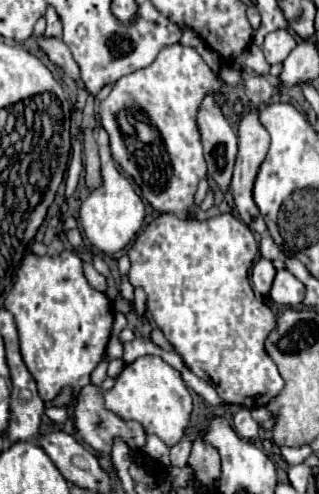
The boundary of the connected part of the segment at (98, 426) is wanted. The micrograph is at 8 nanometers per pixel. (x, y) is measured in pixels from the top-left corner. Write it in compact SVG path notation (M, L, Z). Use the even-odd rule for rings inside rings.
M88 384L80 390L74 420L78 436L96 450L110 452L114 436L124 438L134 450L142 450L144 446L146 432L138 422L124 422L104 410L104 392L100 386Z

